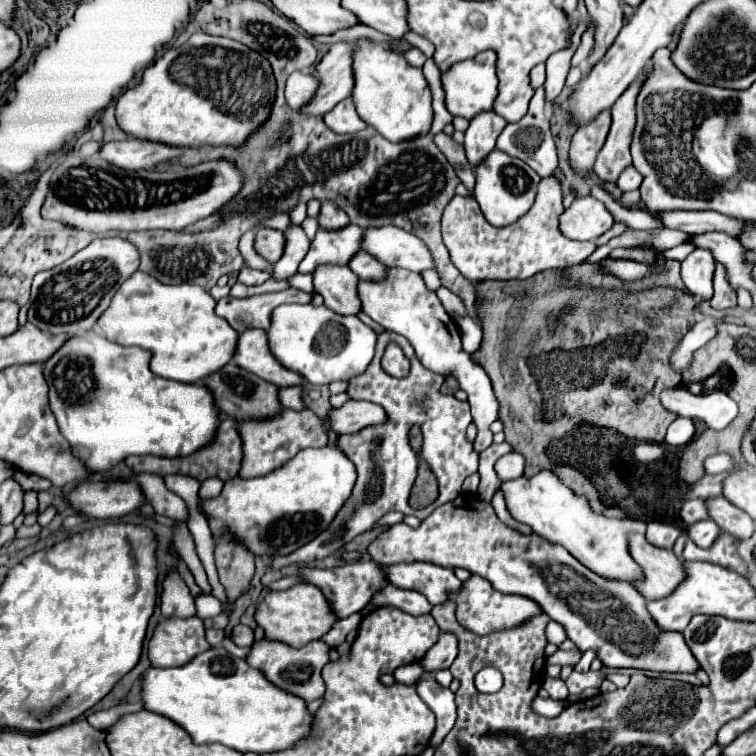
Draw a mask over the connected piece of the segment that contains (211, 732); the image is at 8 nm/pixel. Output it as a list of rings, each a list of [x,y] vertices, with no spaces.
[[[221,645],[207,649],[181,667],[149,667],[141,675],[141,699],[147,711],[173,719],[173,723],[183,727],[195,743],[221,743],[239,753],[269,753],[277,749],[287,749],[287,745],[293,745],[297,743],[297,739],[309,735],[309,723],[313,721],[313,715],[307,713],[305,701],[301,701],[301,697],[293,697],[291,693],[269,685],[261,671],[249,667],[247,661],[229,655]]]

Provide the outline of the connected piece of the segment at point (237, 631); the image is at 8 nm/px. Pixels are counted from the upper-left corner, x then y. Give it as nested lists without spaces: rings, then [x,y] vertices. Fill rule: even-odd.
[[[235,625],[233,631],[231,631],[231,641],[237,645],[237,647],[249,647],[253,645],[253,629],[247,627],[247,625]]]

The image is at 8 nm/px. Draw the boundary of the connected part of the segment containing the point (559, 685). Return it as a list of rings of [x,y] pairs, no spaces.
[[[547,677],[547,679],[543,681],[543,687],[547,689],[549,697],[551,697],[551,699],[557,699],[557,701],[565,701],[565,699],[567,699],[567,695],[569,695],[567,685],[565,685],[561,679]]]

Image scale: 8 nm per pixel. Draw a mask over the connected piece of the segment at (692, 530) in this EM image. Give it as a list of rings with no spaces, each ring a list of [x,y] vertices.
[[[709,519],[697,521],[687,527],[687,537],[699,547],[709,547],[717,539],[719,533],[721,533],[721,529],[717,529],[717,525],[713,525],[713,521],[709,521]]]

